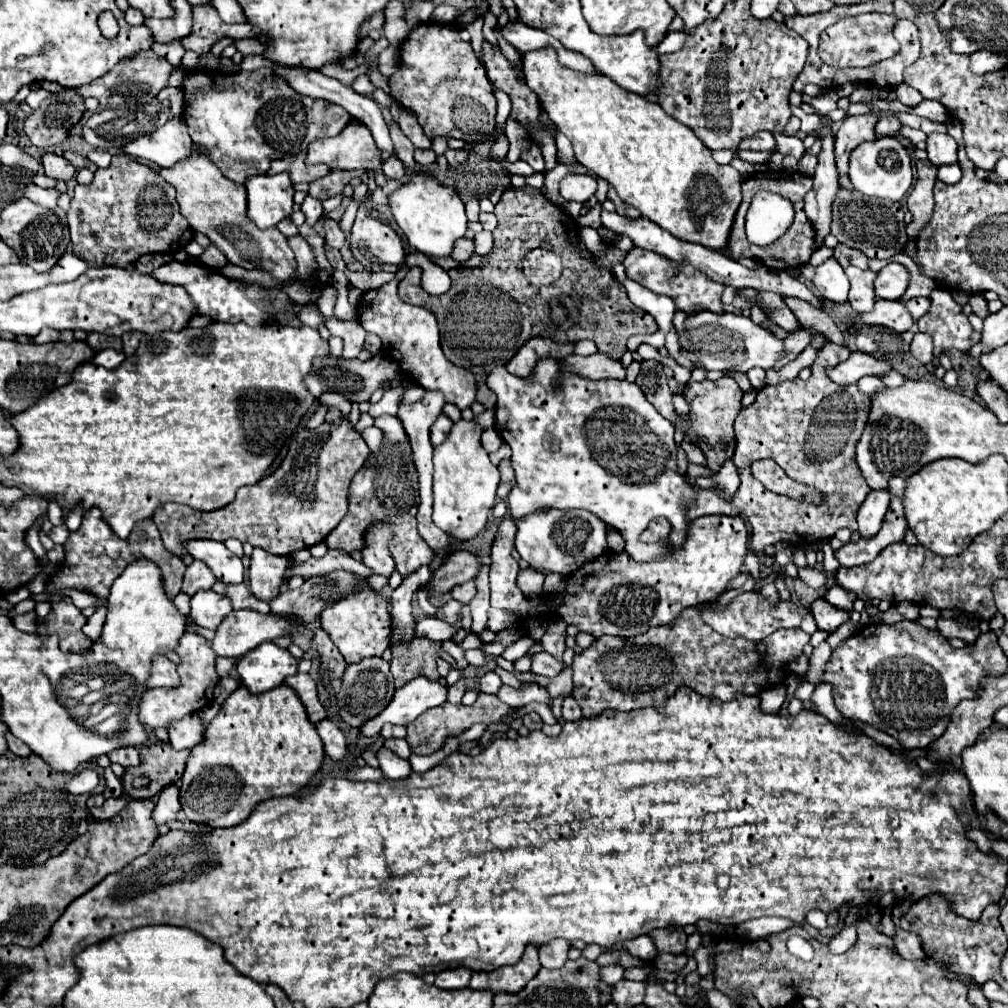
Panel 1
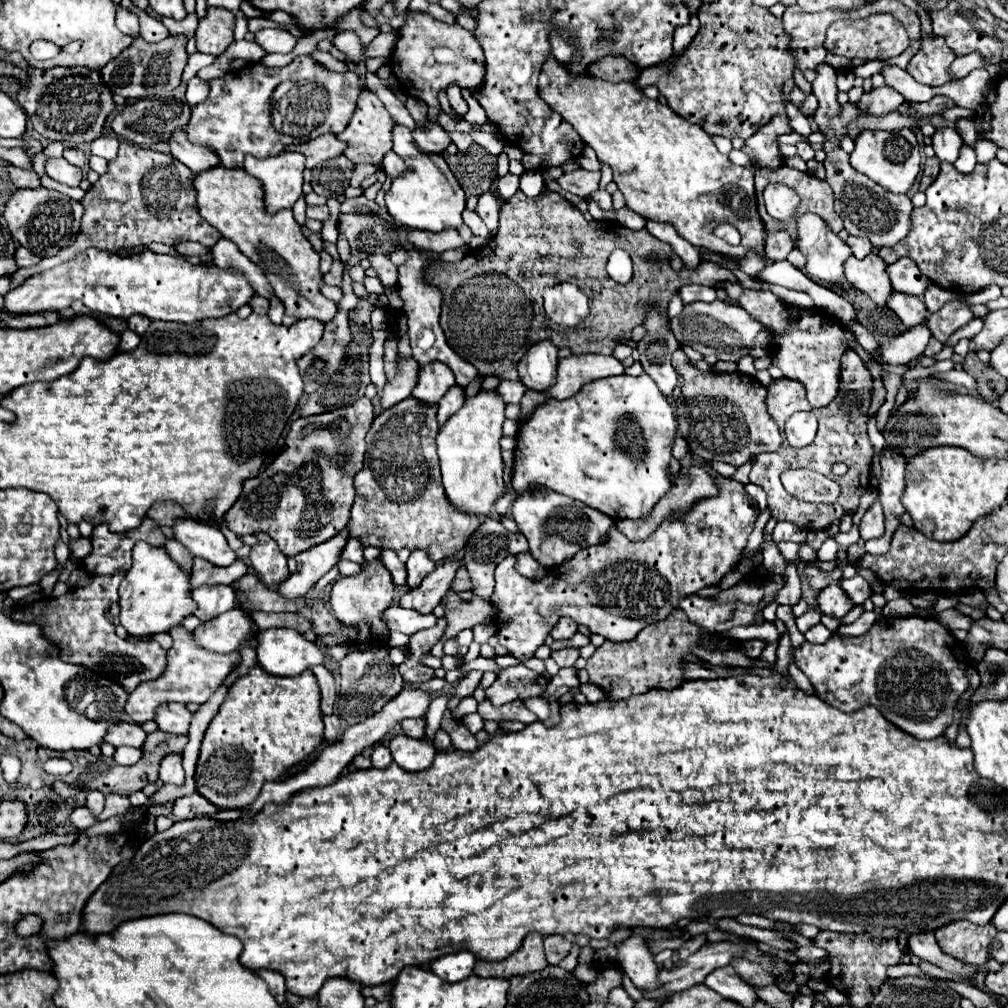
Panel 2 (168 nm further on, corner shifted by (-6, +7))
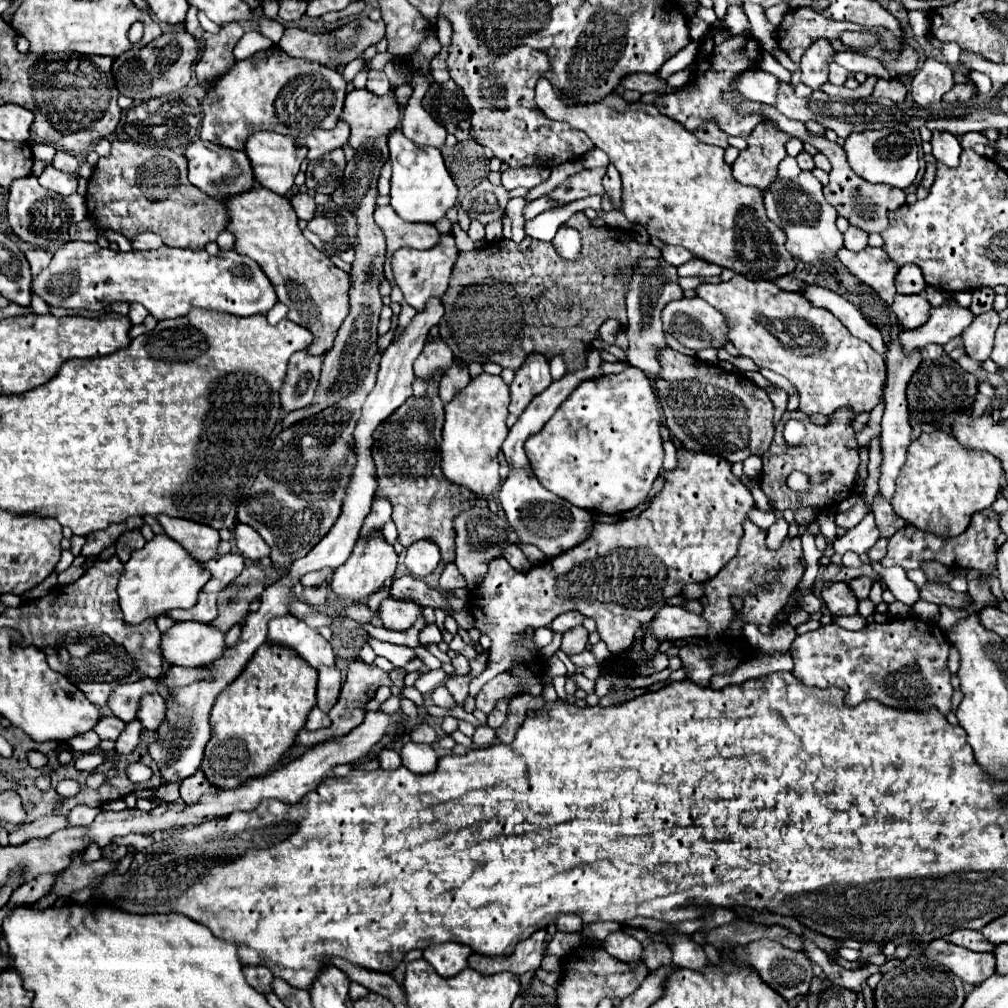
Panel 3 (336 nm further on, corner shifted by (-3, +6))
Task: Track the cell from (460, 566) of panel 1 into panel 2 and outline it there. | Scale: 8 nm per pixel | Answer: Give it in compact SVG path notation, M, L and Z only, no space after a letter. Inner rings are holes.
M447 560L445 564L437 566L427 578L421 582L421 586L411 588L399 598L399 606L417 610L419 614L429 614L433 608L441 602L441 598L449 592L449 584L455 576L455 570L461 564L457 560Z

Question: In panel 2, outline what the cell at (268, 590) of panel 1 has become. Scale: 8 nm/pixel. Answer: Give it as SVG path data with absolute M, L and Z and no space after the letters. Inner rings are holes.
M255 534L257 544L251 546L251 564L257 572L257 576L261 578L261 582L265 582L267 586L279 586L287 576L287 558L281 554L279 546L275 544L275 540L267 534Z

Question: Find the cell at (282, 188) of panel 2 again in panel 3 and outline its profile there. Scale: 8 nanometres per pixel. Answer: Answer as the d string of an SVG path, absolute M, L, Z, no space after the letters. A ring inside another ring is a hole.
M254 133L246 141L256 183L278 195L286 195L294 187L294 177L304 159L300 153L304 149L292 137L280 137L278 133Z

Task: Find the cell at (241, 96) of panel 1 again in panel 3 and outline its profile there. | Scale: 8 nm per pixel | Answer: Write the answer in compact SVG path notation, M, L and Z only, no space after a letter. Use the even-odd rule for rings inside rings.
M276 47L260 51L252 59L236 63L228 73L224 73L214 89L206 91L202 101L202 125L200 125L200 139L212 141L216 145L242 151L246 139L256 131L276 131L282 135L290 135L298 141L312 135L316 129L332 131L340 121L346 97L346 81L336 71L316 61L300 61L286 53L280 53Z

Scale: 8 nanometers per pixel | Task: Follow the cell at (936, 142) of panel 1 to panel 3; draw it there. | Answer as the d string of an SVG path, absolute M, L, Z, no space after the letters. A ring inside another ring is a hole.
M932 131L932 155L936 157L938 163L944 163L948 167L958 165L958 157L962 153L960 143L954 135L944 133L944 131Z

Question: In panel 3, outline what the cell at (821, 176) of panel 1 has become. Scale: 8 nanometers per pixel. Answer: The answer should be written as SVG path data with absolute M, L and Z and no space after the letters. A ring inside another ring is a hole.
M816 41L816 45L812 45L800 61L802 83L808 85L812 91L822 89L822 85L828 83L828 65L832 61L834 61L834 49L830 47L830 43Z

